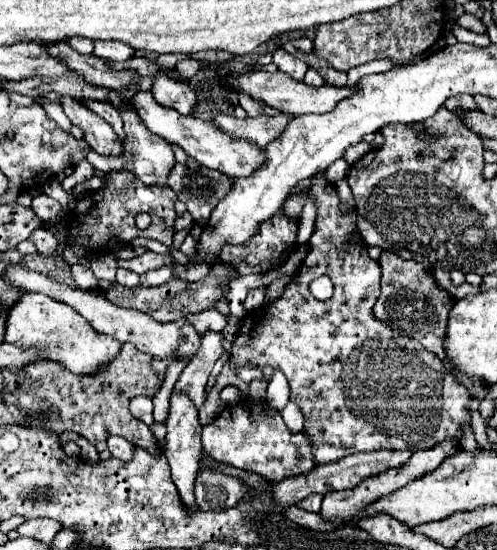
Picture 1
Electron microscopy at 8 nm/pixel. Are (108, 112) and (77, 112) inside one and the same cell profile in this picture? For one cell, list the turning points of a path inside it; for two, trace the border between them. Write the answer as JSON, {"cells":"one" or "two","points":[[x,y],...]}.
{"cells":"two","points":[[83,101],[92,112],[95,112],[108,122],[118,135],[118,138],[123,141]]}

